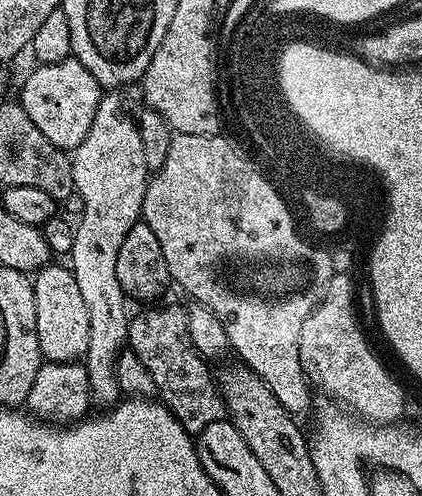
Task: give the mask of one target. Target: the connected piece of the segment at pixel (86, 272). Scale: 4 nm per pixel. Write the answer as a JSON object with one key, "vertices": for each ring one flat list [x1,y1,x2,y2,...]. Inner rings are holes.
{"vertices":[[103,92,100,103,96,107,96,115,92,119,92,127,88,127,88,135,84,135,84,143,72,151,74,167,74,187,77,200,82,200,82,218,76,221,72,251,68,254,68,267,74,272,76,284,80,287,80,295,88,307,88,351,84,364,88,373,90,395,95,406,110,407,119,400,116,383,116,359,127,344,126,332,130,326,130,317,126,313,128,296,120,287,116,277,116,257,120,245,128,231,140,221,142,204,146,194,148,170,144,163,144,143,138,130,137,120,126,110,126,101,121,92]]}

